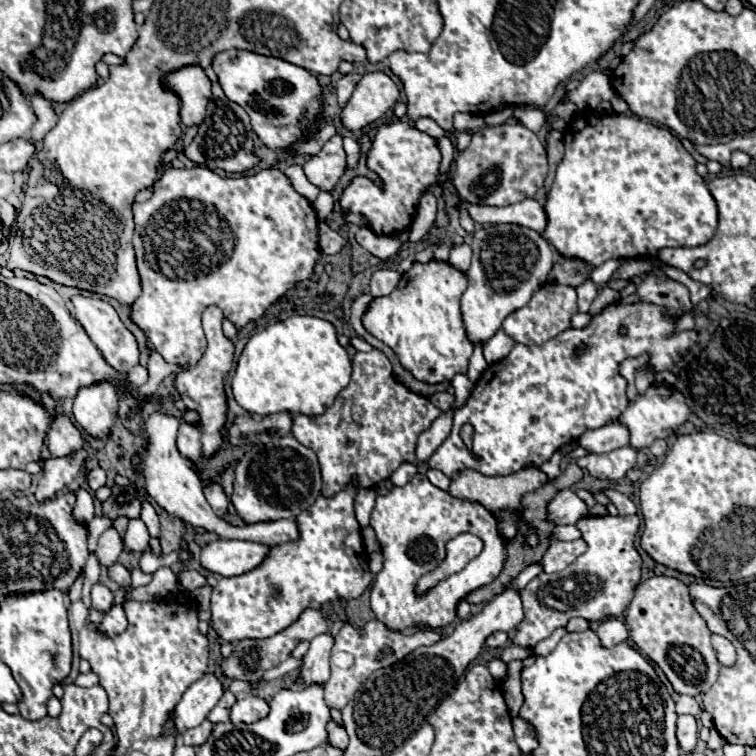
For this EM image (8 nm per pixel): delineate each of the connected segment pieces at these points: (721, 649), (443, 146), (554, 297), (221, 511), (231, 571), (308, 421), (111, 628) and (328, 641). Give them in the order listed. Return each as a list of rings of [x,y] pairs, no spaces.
[[[712,635],[712,647],[714,647],[714,651],[716,651],[716,657],[718,657],[718,661],[722,663],[722,665],[734,665],[734,661],[736,661],[736,651],[734,651],[734,645],[726,639],[726,637],[722,637],[722,635]]]
[[[442,137],[442,139],[438,141],[438,145],[440,145],[440,151],[442,151],[442,167],[440,167],[440,181],[444,181],[444,179],[446,179],[446,171],[448,171],[450,163],[452,163],[452,157],[454,157],[454,145],[452,145],[452,141],[450,141],[448,137]]]
[[[544,285],[540,287],[528,305],[524,305],[522,309],[518,309],[516,313],[510,313],[504,319],[502,331],[512,337],[516,343],[522,345],[542,345],[544,341],[556,337],[558,333],[566,331],[570,327],[570,317],[572,313],[576,313],[576,291],[572,287],[562,287],[562,285]]]
[[[218,483],[208,485],[208,487],[204,489],[204,495],[206,495],[206,499],[210,501],[210,507],[214,509],[216,515],[224,517],[224,515],[228,513],[228,497],[226,497],[224,489],[222,489]]]
[[[216,539],[204,545],[200,561],[202,567],[210,573],[218,573],[222,577],[236,577],[258,567],[264,561],[266,553],[268,547],[260,543]]]
[[[372,349],[370,353],[356,353],[352,359],[352,381],[348,387],[344,387],[334,405],[328,407],[328,411],[320,417],[308,417],[308,415],[294,415],[292,417],[292,435],[312,449],[318,455],[322,481],[324,481],[324,495],[330,497],[344,489],[344,485],[350,479],[358,479],[360,487],[374,487],[376,483],[388,479],[402,463],[416,463],[416,441],[422,431],[426,431],[432,421],[440,415],[440,409],[436,409],[430,399],[412,393],[406,385],[402,385],[394,373],[388,357]]]
[[[122,603],[114,605],[110,609],[110,613],[104,615],[98,629],[100,629],[100,633],[104,633],[104,637],[116,637],[126,629],[126,613],[124,613]]]
[[[324,633],[318,635],[310,641],[310,649],[308,653],[302,657],[302,665],[300,665],[300,677],[296,679],[298,683],[304,685],[326,685],[328,677],[330,677],[330,649],[334,645],[332,635]]]

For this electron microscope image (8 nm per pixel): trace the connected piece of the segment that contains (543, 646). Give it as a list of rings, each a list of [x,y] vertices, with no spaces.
[[[560,627],[560,629],[556,629],[548,639],[544,639],[544,641],[540,641],[536,647],[534,647],[534,653],[536,655],[548,655],[554,647],[556,647],[556,643],[562,639],[566,635],[566,629],[564,627]]]

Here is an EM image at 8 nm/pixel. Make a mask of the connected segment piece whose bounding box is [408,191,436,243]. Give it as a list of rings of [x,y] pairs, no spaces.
[[[426,191],[422,201],[420,201],[418,215],[416,215],[416,219],[414,219],[412,227],[410,227],[408,241],[410,243],[420,243],[428,235],[428,231],[432,229],[434,217],[436,217],[436,201],[434,201],[434,195]]]

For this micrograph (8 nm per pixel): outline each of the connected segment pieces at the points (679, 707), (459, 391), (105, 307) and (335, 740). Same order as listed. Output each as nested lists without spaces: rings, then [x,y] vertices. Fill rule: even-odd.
[[[682,695],[678,701],[676,701],[676,713],[682,715],[682,713],[688,713],[688,715],[698,715],[700,713],[700,705],[694,697],[690,695]]]
[[[454,377],[452,387],[454,387],[454,407],[458,409],[460,405],[464,405],[464,401],[468,399],[474,385],[472,385],[472,381],[468,377]]]
[[[74,295],[70,301],[74,305],[74,317],[82,323],[88,337],[100,349],[100,353],[108,365],[112,365],[114,369],[120,369],[120,371],[130,371],[134,365],[138,365],[138,357],[140,357],[138,343],[136,343],[134,335],[124,327],[118,313],[114,311],[114,307],[108,301],[96,299],[96,297],[84,297],[84,295]]]
[[[334,721],[328,723],[328,743],[336,745],[340,749],[346,749],[346,745],[348,745],[348,733],[342,727],[338,727]]]

